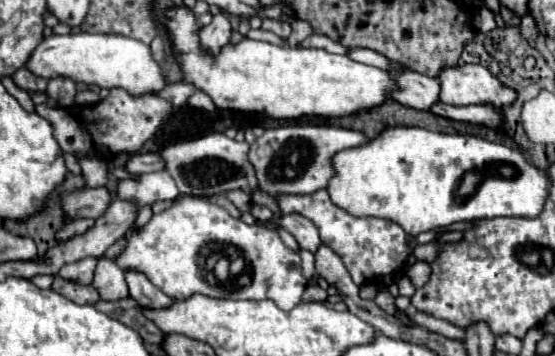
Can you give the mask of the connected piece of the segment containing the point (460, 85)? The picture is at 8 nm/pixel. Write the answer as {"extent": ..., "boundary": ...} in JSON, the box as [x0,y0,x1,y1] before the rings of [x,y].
{"extent":[439,65,517,107],"boundary":[[[483,65],[447,67],[439,73],[439,85],[441,101],[449,105],[491,103],[497,107],[509,107],[517,99],[517,91],[503,85]]]}

